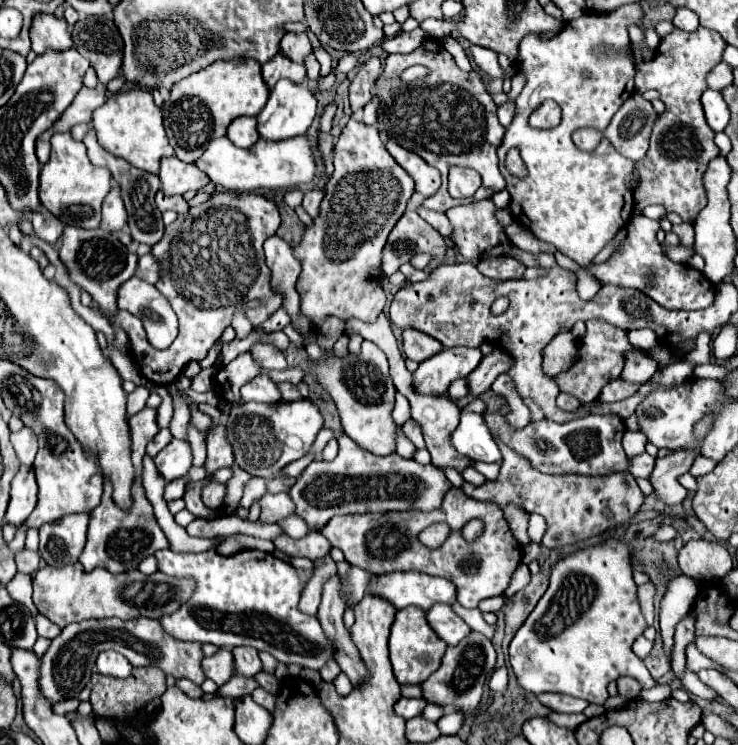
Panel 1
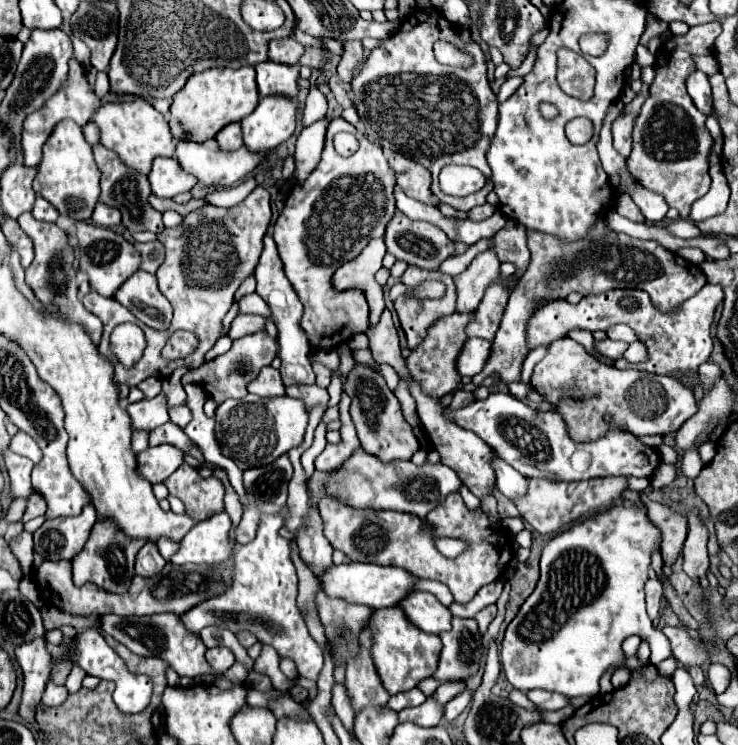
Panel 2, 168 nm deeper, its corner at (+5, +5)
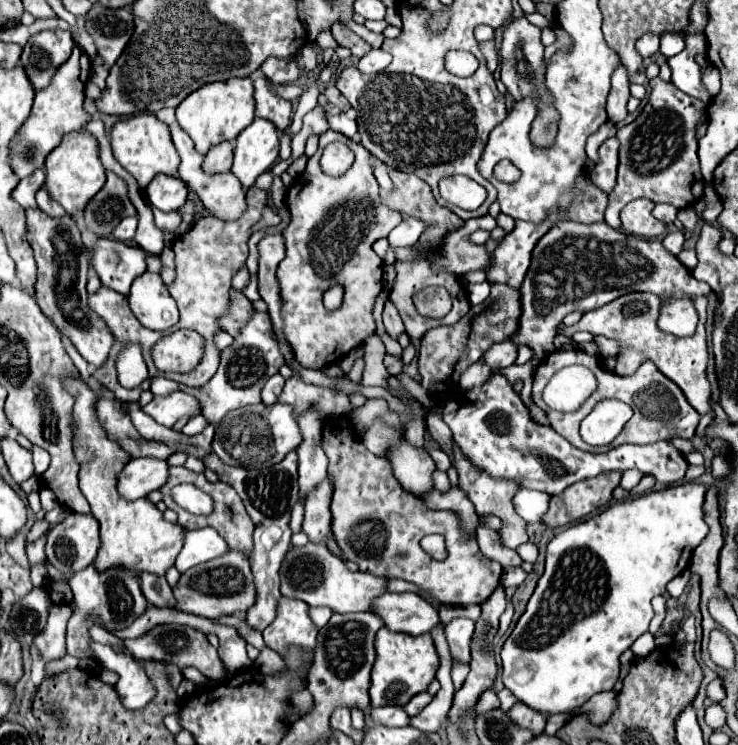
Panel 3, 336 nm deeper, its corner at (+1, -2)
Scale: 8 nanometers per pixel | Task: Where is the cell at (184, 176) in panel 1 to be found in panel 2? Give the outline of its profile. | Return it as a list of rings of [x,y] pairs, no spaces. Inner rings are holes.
[[[158,158],[152,164],[152,170],[148,174],[150,180],[150,188],[152,194],[160,196],[160,198],[174,198],[180,192],[188,192],[196,186],[198,180],[194,180],[194,176],[186,174],[178,160],[174,158]]]

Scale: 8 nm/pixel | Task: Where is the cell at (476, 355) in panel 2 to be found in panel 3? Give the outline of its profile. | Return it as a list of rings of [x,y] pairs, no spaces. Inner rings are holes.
[[[502,341],[502,343],[494,343],[484,355],[482,355],[482,363],[488,365],[492,371],[500,371],[508,365],[512,365],[516,359],[516,347],[510,341]]]

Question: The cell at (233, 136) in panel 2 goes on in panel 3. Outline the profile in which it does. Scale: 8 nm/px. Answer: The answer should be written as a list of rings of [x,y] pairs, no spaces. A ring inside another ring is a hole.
[[[232,141],[218,143],[218,145],[214,145],[206,153],[204,171],[208,171],[208,173],[224,173],[224,171],[230,171],[232,159],[234,159],[234,145],[232,145]]]

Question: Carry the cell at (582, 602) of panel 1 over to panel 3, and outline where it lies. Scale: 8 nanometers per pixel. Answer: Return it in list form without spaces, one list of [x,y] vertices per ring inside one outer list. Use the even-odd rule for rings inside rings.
[[[694,481],[672,485],[638,499],[614,503],[600,515],[558,533],[550,541],[546,569],[528,601],[526,613],[518,619],[512,635],[502,647],[502,681],[506,689],[522,703],[548,715],[582,707],[592,695],[610,691],[618,681],[618,657],[650,627],[654,617],[652,597],[664,593],[666,583],[686,569],[686,557],[690,563],[694,547],[708,533],[702,515],[704,493],[706,487]]]

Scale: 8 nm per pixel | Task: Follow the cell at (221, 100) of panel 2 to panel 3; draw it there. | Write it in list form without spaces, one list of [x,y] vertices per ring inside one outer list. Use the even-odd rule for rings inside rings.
[[[230,77],[224,83],[208,83],[206,87],[200,87],[198,91],[190,93],[176,107],[176,119],[180,127],[194,141],[196,151],[206,155],[212,145],[218,145],[222,141],[234,141],[240,135],[240,131],[254,121],[254,107],[256,107],[256,101],[254,101],[252,79]]]

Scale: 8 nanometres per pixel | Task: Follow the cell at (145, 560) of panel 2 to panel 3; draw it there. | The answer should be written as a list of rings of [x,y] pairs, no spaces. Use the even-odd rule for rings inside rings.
[[[142,571],[140,587],[142,587],[142,593],[148,599],[148,603],[152,603],[156,607],[166,607],[166,603],[170,603],[170,591],[172,589],[166,583],[166,577],[158,577],[158,575]]]

